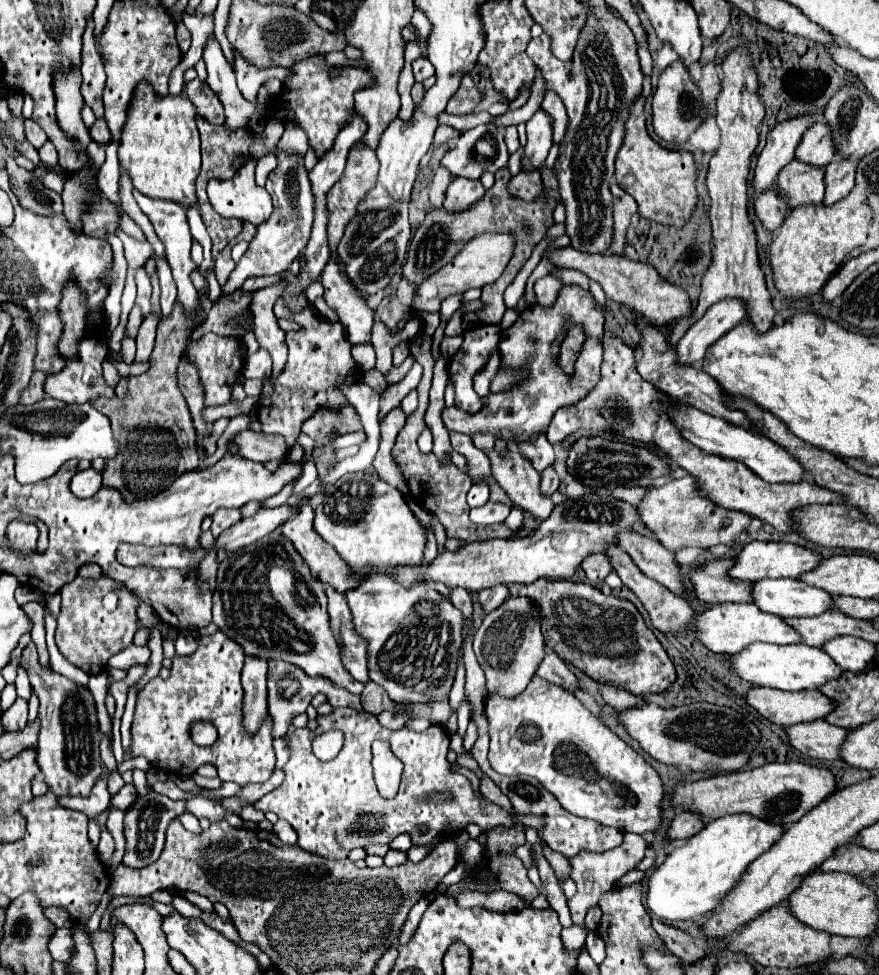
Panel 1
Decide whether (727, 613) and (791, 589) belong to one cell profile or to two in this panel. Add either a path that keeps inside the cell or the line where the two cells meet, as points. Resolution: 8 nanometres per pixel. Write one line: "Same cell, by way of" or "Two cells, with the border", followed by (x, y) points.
Two cells, with the border (754, 603), (763, 612), (770, 612), (770, 615), (777, 615), (778, 617), (788, 619)

